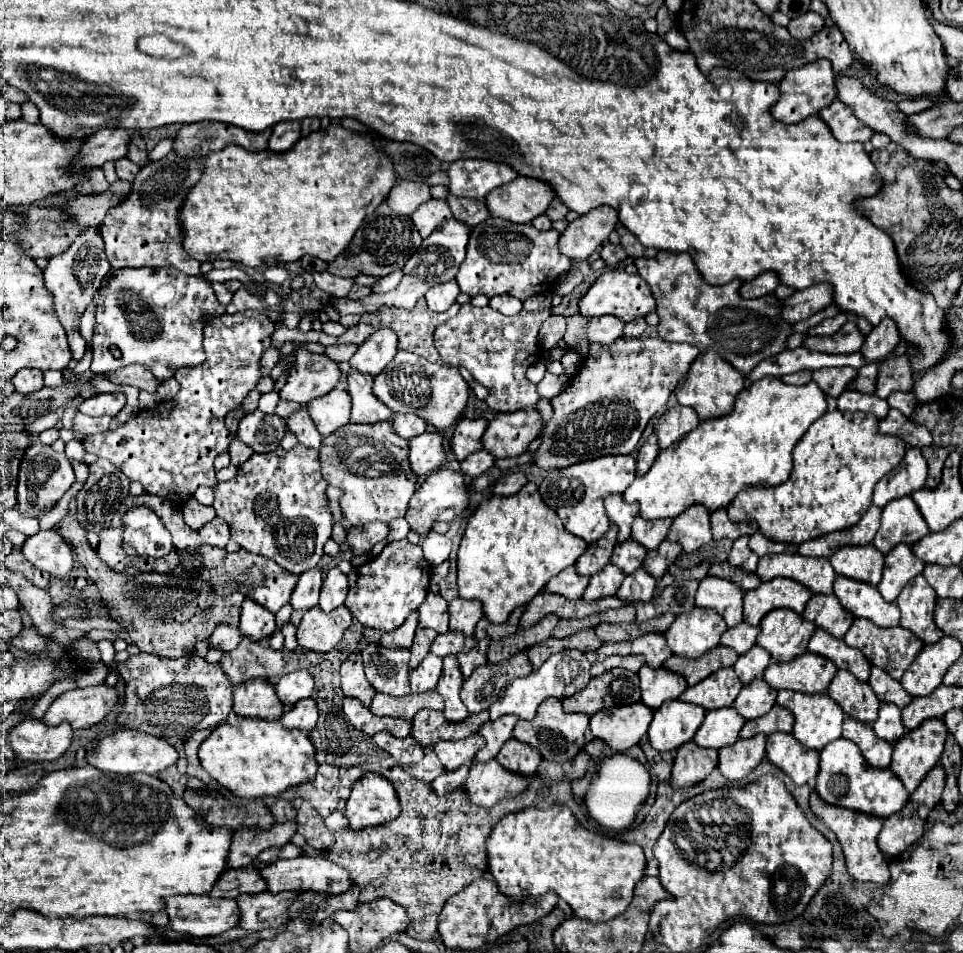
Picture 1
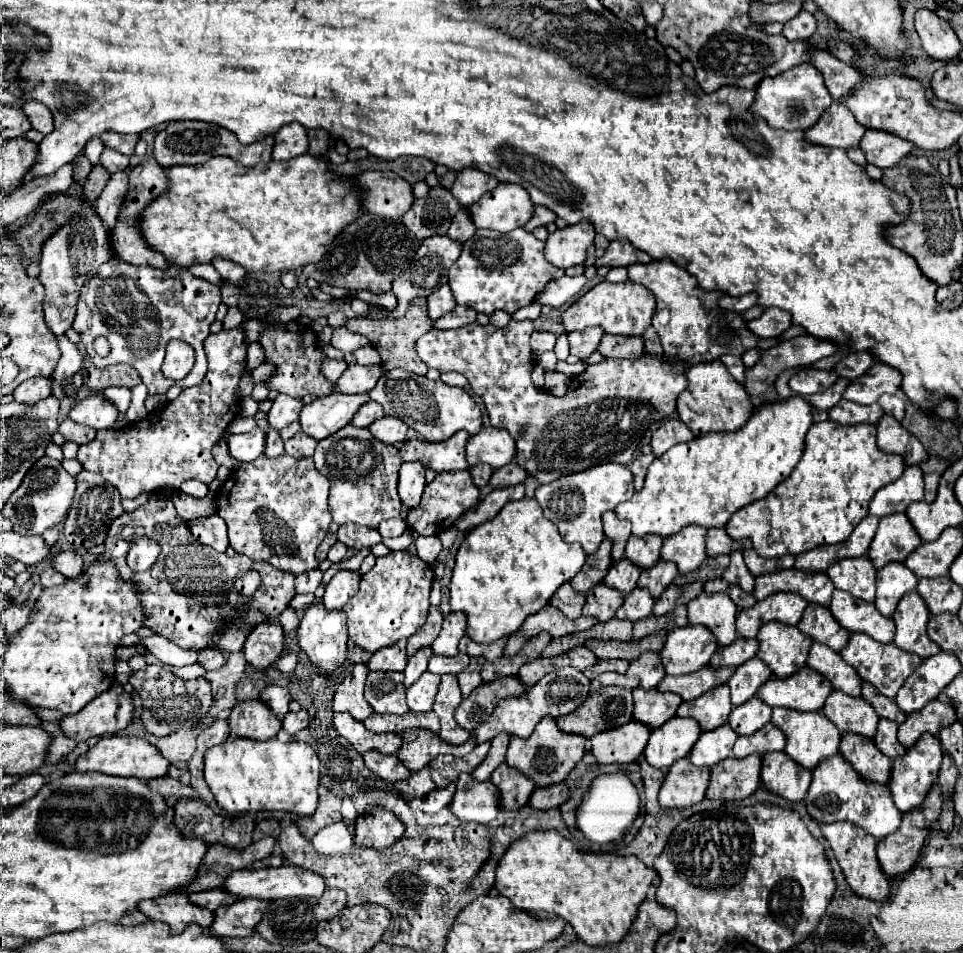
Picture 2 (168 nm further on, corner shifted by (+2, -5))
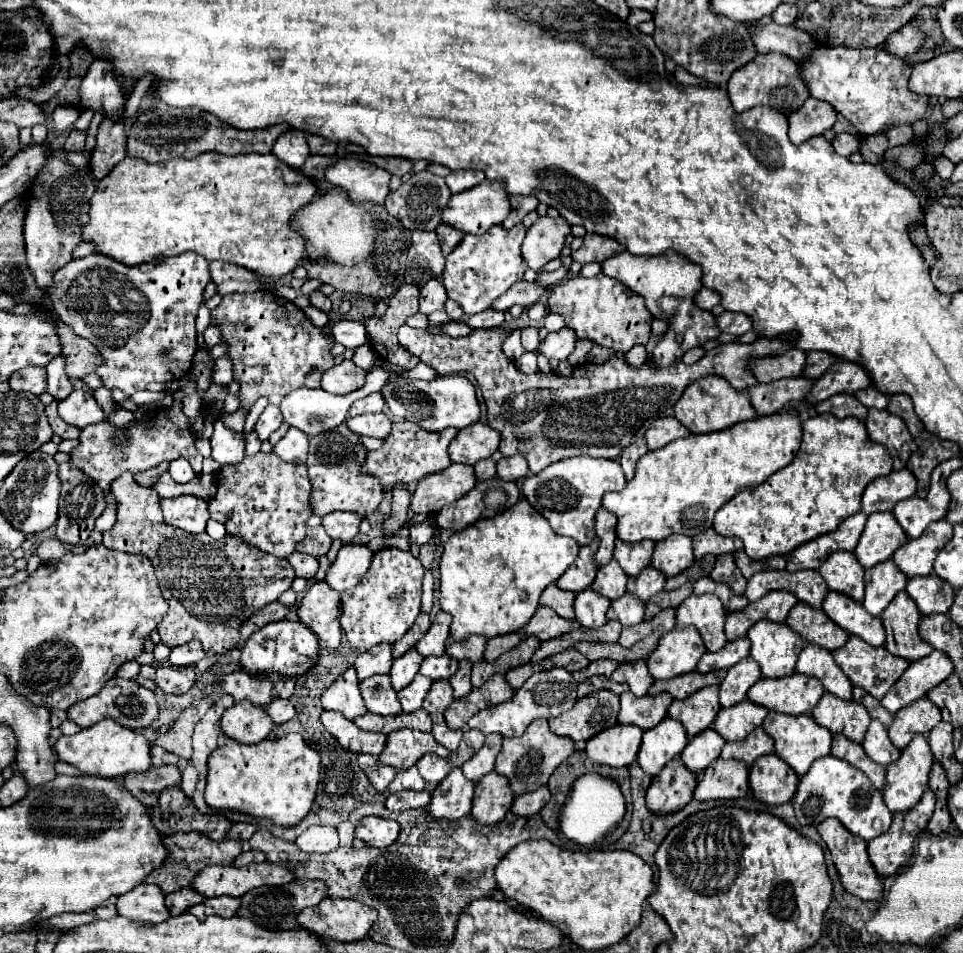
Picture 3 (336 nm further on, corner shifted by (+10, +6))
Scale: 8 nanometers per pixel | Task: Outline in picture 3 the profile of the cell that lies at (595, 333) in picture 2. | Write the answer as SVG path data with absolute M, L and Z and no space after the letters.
M563 327L557 333L549 333L547 339L539 345L537 353L545 355L547 359L567 359L569 353L575 349L575 333L571 333L571 329Z

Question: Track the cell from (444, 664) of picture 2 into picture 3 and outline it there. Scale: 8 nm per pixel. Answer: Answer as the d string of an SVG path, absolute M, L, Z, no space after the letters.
M447 655L443 657L425 657L421 663L419 673L429 677L431 681L441 681L441 679L449 679L453 673L457 671L457 661L451 661Z

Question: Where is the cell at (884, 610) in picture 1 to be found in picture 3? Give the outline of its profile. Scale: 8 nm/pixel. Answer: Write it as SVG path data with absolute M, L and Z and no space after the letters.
M829 591L823 601L823 611L833 623L837 623L851 635L861 637L865 643L873 647L881 647L885 643L885 629L881 619L871 617L861 605L855 605L855 601L851 601L849 597Z

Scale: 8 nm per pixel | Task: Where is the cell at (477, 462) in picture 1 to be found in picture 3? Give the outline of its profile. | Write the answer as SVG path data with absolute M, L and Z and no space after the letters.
M483 459L475 465L475 473L477 473L477 479L479 481L485 481L485 479L493 479L497 475L497 463L493 459Z

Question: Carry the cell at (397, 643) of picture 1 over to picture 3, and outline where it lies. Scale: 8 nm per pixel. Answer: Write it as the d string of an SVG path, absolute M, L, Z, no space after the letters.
M377 645L375 649L371 649L371 653L361 653L353 667L357 671L357 679L365 681L373 675L389 673L391 663L393 663L391 645Z

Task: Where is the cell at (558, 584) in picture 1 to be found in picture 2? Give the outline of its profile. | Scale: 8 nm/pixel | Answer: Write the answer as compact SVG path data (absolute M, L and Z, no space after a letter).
M563 584L563 588L559 588L559 592L555 592L555 596L549 602L551 606L559 608L567 618L575 620L581 616L581 608L585 604L585 594L577 592L571 588L571 584Z

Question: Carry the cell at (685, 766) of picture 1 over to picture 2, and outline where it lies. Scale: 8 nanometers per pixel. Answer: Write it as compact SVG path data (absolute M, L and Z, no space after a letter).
M689 758L677 760L661 786L659 804L663 808L689 808L705 798L709 786L709 768L699 768L691 764Z

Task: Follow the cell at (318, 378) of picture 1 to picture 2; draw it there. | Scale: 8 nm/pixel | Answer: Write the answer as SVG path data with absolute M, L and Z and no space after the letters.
M279 394L275 400L273 400L273 406L271 410L267 412L269 416L269 424L277 430L285 428L287 424L291 424L293 420L299 418L299 412L305 404L299 400L299 398L291 398L287 394Z

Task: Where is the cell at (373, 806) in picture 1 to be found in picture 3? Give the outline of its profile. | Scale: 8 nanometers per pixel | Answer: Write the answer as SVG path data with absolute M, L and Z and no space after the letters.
M365 817L359 821L355 835L369 847L389 847L399 837L399 823L393 819Z

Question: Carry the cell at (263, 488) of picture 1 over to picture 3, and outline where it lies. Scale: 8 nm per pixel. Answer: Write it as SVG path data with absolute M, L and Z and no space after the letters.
M257 453L253 457L245 457L235 469L221 469L217 495L209 501L209 513L211 513L211 519L223 523L229 533L235 533L249 545L255 545L275 557L289 557L295 551L295 545L305 537L305 531L307 531L305 523L311 517L309 493L311 493L311 483L307 477L305 463L287 463L275 453L271 455Z

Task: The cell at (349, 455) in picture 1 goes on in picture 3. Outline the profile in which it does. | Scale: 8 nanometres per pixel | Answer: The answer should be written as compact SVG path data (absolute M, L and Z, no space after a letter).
M339 425L327 433L319 433L309 441L309 479L311 479L311 511L313 515L327 515L331 511L353 511L361 517L369 517L383 499L383 489L379 479L361 473L367 449L363 447L359 435L351 433L347 425Z

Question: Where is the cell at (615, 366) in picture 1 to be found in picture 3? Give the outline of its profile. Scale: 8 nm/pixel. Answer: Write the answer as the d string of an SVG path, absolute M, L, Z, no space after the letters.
M403 325L397 333L399 341L407 345L409 353L417 355L423 363L433 367L439 375L451 375L461 371L471 371L477 379L485 405L487 405L487 423L491 429L501 433L499 451L503 457L521 453L529 461L529 471L533 475L541 473L547 465L575 457L605 457L617 459L617 455L631 445L635 433L641 425L671 409L683 389L705 377L705 375L723 375L729 385L737 391L745 391L755 383L755 377L745 371L745 365L751 355L775 355L791 349L787 339L759 339L751 345L727 343L711 349L695 365L673 363L669 367L643 367L631 369L625 359L613 357L601 365L581 365L569 377L545 375L545 373L521 373L511 359L501 351L501 343L509 337L509 331L501 329L475 329L467 337L453 339L449 335L429 335L425 329L411 329Z

